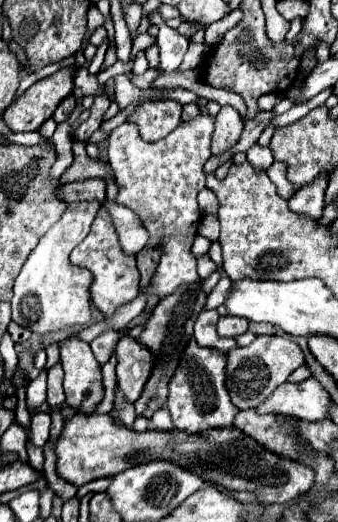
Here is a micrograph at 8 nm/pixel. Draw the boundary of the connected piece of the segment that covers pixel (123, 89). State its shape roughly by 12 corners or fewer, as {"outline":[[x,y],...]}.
{"outline":[[115,75],[115,101],[121,109],[137,99],[168,99],[153,89],[137,89]]}

